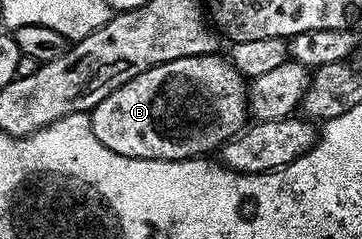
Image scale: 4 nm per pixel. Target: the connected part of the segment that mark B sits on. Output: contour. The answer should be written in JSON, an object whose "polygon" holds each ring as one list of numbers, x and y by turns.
{"polygon":[[219,53,182,56,126,80,90,111,94,136,110,152,131,158,182,160,219,151,250,118,246,79,227,57,220,57]]}

